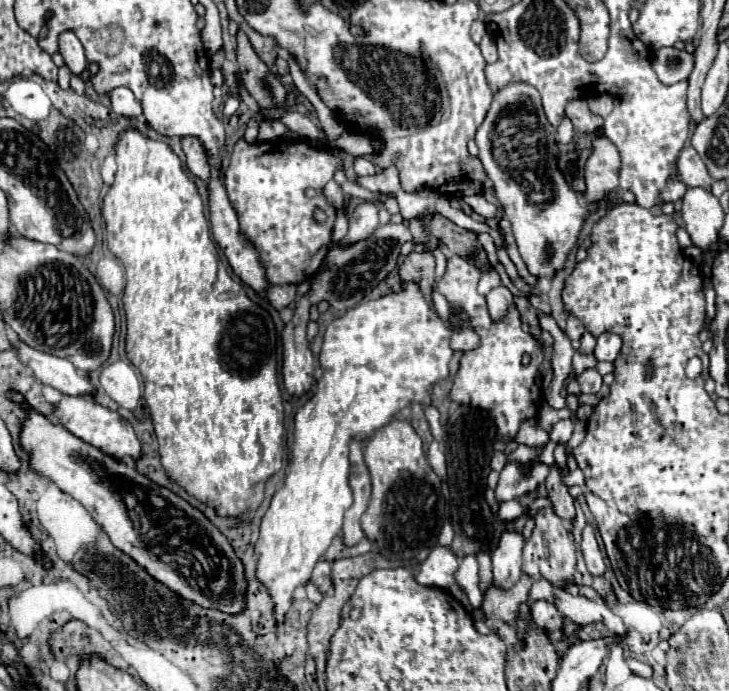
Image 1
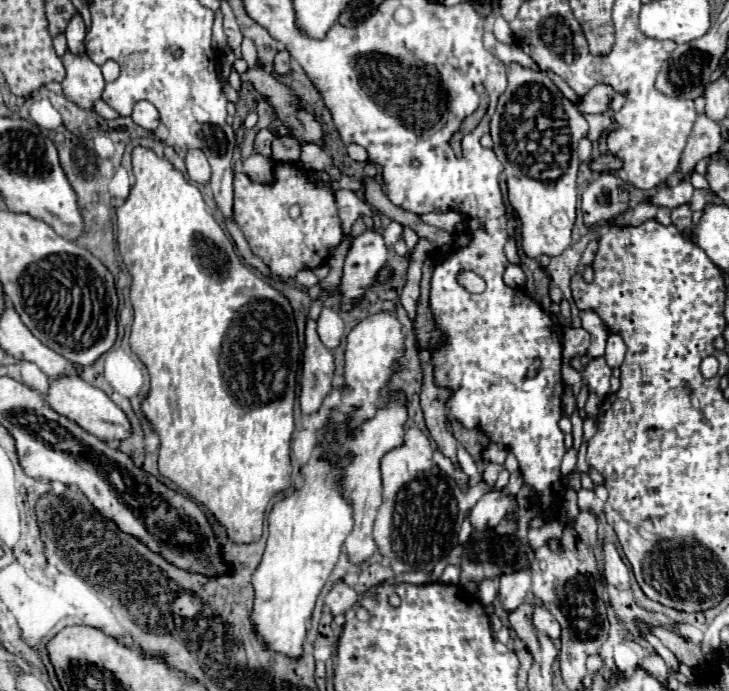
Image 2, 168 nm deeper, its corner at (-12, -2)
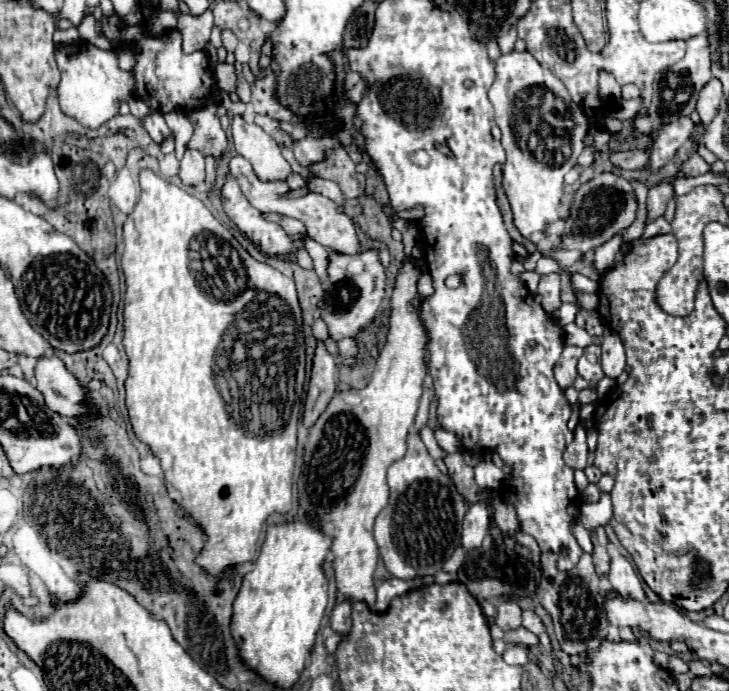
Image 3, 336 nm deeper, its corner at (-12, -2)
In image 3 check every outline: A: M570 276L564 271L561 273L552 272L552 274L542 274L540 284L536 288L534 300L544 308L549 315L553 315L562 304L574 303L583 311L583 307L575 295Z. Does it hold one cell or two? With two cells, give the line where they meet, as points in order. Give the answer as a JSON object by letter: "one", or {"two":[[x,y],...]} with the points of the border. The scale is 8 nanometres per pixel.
{"A":{"two":[[560,273],[559,299],[563,303]]}}

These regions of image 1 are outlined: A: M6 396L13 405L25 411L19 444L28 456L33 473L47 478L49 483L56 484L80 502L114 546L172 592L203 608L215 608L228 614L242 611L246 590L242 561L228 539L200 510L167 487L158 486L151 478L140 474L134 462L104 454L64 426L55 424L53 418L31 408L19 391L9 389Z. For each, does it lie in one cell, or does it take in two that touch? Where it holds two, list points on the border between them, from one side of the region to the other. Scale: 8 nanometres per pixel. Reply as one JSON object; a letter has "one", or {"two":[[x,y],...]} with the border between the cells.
{"A":"one"}

